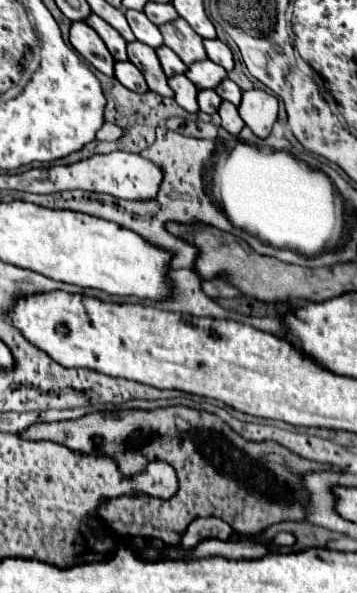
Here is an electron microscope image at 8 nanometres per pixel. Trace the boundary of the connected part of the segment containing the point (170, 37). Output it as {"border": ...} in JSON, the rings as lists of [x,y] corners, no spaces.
{"border":[[[182,17],[162,25],[160,31],[164,37],[164,45],[168,45],[186,65],[204,61],[208,57],[202,45],[202,37]]]}

